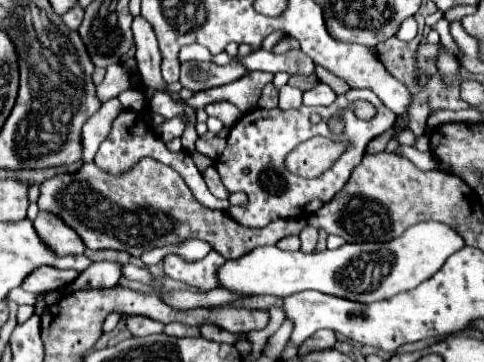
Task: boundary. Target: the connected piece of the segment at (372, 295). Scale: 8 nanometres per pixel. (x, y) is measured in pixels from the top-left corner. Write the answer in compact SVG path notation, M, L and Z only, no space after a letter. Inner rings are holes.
M420 222L410 226L400 238L374 244L344 244L338 250L322 252L284 252L276 246L256 248L236 260L226 260L216 272L218 288L232 290L238 296L272 294L284 298L286 294L302 290L318 290L330 296L340 296L360 304L372 304L392 298L400 292L414 290L418 284L434 276L446 258L460 250L464 240L440 222Z

